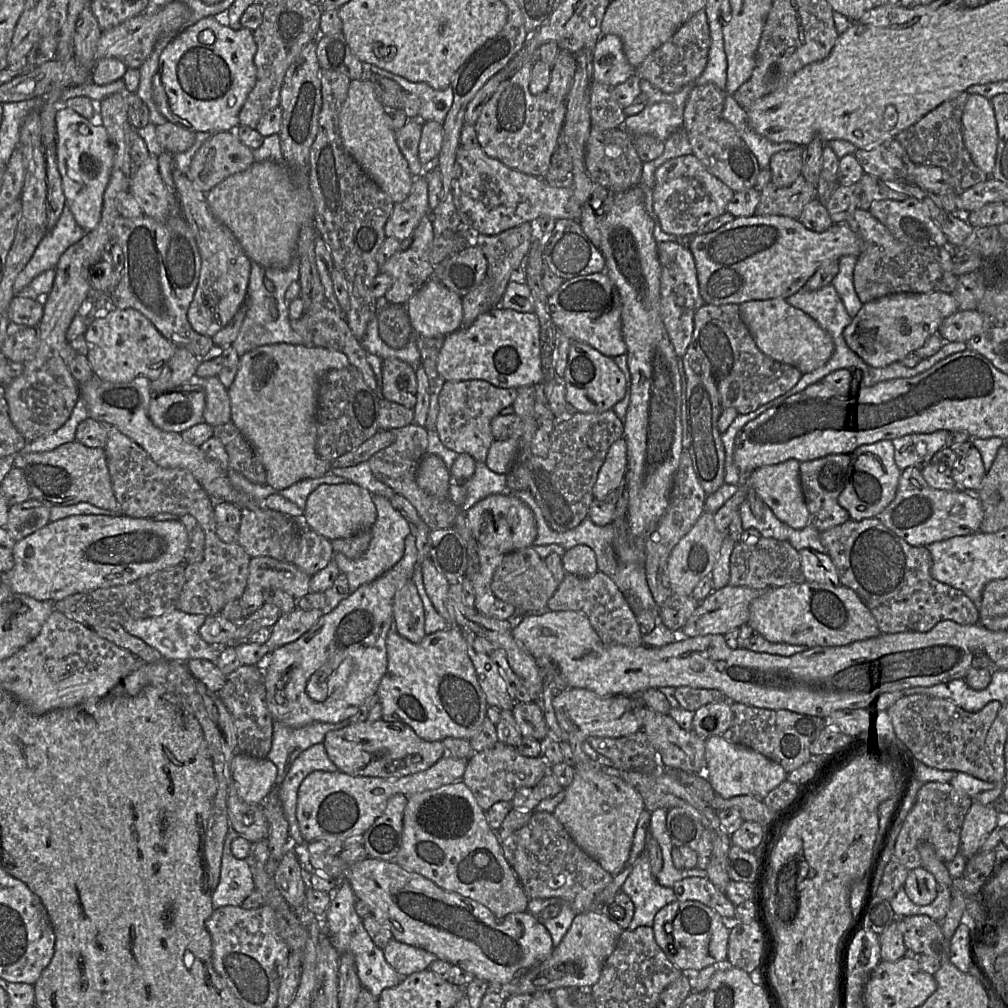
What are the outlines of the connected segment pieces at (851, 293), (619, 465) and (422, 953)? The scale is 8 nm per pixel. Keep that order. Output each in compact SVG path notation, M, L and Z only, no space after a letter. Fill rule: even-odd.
M842 256L839 259L838 272L830 284L835 288L846 312L851 317L854 317L863 306L863 303L859 300L855 292L853 284L856 261L857 257L855 256Z
M622 436L622 438L616 440L611 445L605 458L605 461L599 470L597 480L593 487L594 498L598 500L603 500L608 493L615 491L620 485L624 476L626 475L626 472L627 472L627 446L625 439Z
M392 938L384 949L387 963L399 974L410 974L429 969L437 956L419 947L399 942Z

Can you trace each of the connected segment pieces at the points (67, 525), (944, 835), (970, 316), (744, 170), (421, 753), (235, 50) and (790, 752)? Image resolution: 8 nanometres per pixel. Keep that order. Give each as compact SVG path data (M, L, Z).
M124 514L116 516L106 515L73 515L54 522L49 522L47 525L34 532L33 534L16 541L13 547L13 557L15 565L7 573L3 573L3 580L5 580L15 593L28 595L38 601L58 601L67 596L88 592L97 588L106 588L116 585L123 585L133 582L141 577L150 575L156 571L166 569L171 566L177 566L185 563L185 556L188 547L188 534L185 526L179 521L175 520L155 520L153 518L135 518Z
M928 782L918 791L915 804L905 818L894 845L894 857L908 870L922 867L918 844L927 840L933 844L937 857L948 864L960 851L963 822L974 800L950 783Z
M968 310L953 313L945 318L938 334L945 342L965 342L973 336L981 334L994 327L990 320L976 310Z
M713 84L692 85L685 102L683 127L687 132L692 153L719 180L734 192L755 187L761 170L757 158L737 133L733 124L723 118L726 90Z
M383 720L351 723L326 733L322 742L329 759L339 771L351 776L398 779L427 770L446 756L441 741L425 741L411 727Z
M213 16L203 17L184 28L162 50L158 71L152 79L153 100L158 111L167 121L194 132L234 131L240 125L239 112L256 83L256 50L253 31L243 26L234 30Z
M731 702L731 709L734 714L733 723L722 736L729 742L742 744L779 763L787 773L810 761L810 746L825 727L821 717L786 709L758 708L739 702Z

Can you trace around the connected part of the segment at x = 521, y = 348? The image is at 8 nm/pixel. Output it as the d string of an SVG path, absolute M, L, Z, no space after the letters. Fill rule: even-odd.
M491 308L479 315L469 327L446 335L438 355L437 371L445 381L483 380L498 388L518 389L544 383L548 408L556 420L566 419L565 384L554 368L550 368L547 375L543 373L540 324L534 312Z

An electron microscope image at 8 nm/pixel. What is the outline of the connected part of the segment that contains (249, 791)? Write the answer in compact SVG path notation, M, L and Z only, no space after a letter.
M238 752L232 759L231 778L242 801L262 804L277 786L277 767L267 758L255 758Z

